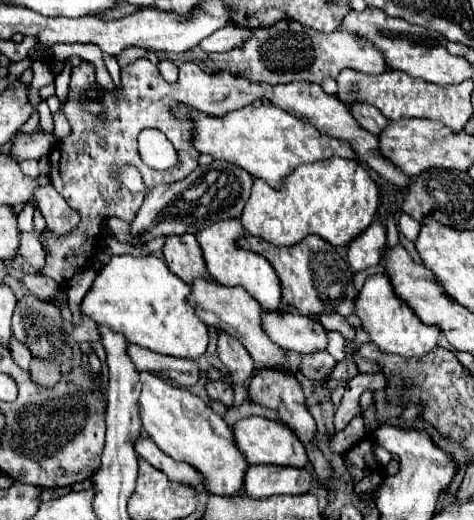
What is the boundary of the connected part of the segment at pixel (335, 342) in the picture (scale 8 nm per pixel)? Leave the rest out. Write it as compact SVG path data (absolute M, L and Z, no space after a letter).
M328 331L328 339L330 339L330 345L328 345L328 353L336 359L336 361L342 361L348 353L348 341L340 335L340 333L334 333L334 331Z

